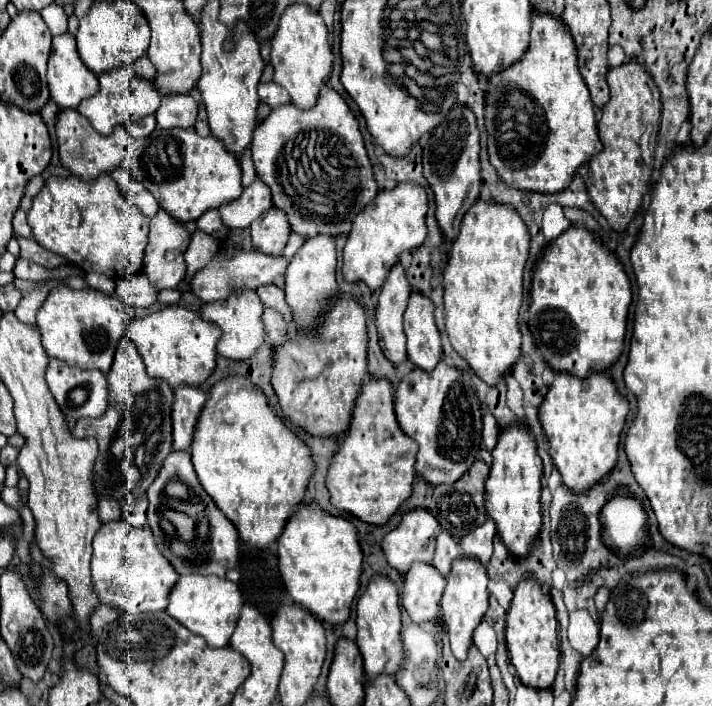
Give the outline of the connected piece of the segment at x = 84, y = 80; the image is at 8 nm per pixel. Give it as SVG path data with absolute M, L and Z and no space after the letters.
M62 33L52 39L48 59L50 97L60 109L76 109L82 99L96 95L98 77L88 71L76 51L74 35Z

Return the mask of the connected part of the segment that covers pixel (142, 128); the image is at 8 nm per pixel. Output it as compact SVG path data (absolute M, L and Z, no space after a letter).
M148 115L142 121L136 121L136 123L128 125L126 129L128 129L128 133L130 133L132 139L144 139L144 137L148 137L156 129L156 117Z

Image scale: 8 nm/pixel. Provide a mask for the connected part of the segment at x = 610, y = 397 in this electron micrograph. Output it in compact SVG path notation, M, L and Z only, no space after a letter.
M556 373L540 405L540 421L550 443L550 457L568 489L588 491L588 487L594 487L614 469L626 413L626 397L618 393L612 379L604 373L592 373L586 379L578 379L570 373Z

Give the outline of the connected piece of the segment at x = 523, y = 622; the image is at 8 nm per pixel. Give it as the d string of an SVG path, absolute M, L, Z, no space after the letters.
M526 579L514 591L512 605L506 617L506 645L510 653L510 663L516 669L518 679L532 689L552 689L558 659L560 659L560 643L558 643L558 621L552 599L542 593L540 585L534 579Z

